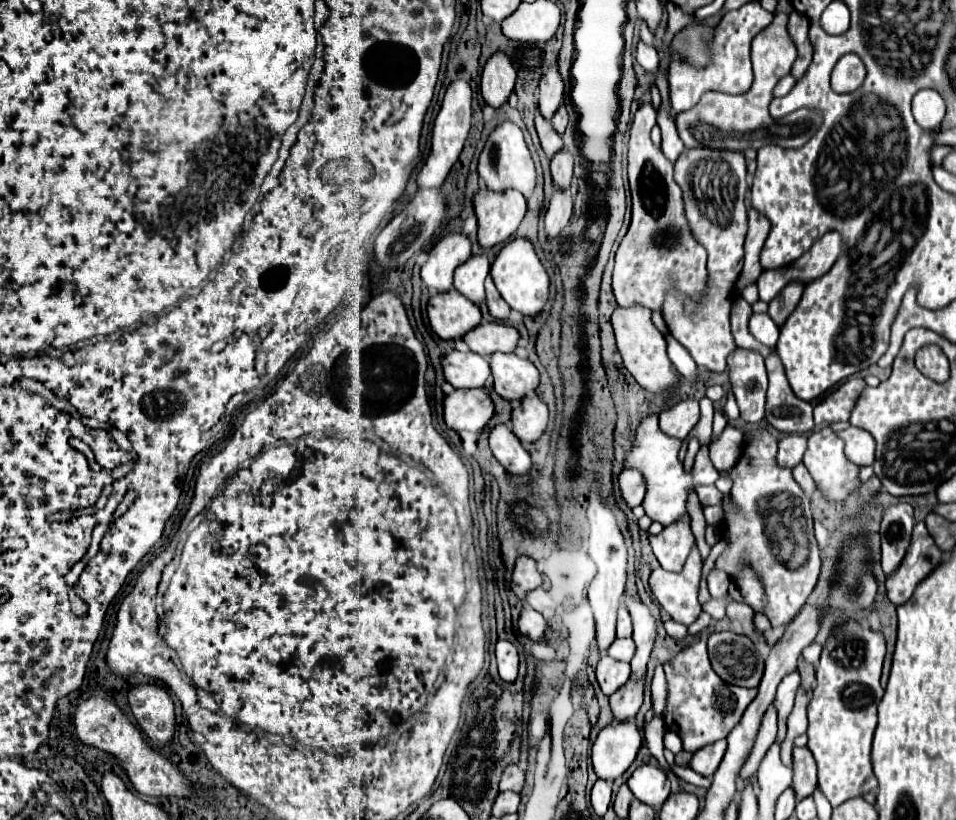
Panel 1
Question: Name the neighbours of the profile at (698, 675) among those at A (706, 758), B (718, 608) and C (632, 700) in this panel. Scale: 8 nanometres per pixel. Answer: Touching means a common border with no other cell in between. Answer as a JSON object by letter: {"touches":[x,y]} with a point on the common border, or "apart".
{"A":{"touches":[709,744]},"B":"apart","C":"apart"}

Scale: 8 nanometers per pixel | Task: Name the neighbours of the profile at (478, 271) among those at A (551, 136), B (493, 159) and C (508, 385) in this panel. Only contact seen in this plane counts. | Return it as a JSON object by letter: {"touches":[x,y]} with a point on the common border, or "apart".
{"A":"apart","B":"apart","C":"apart"}

